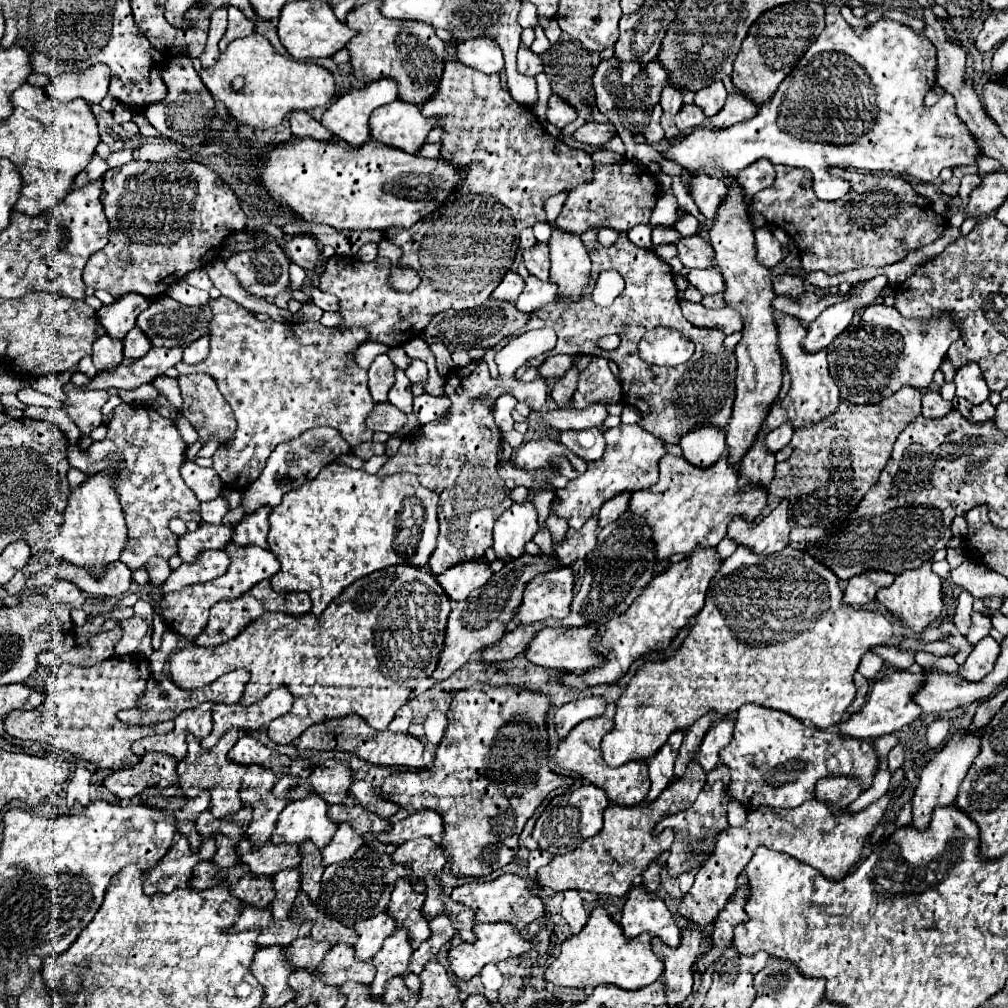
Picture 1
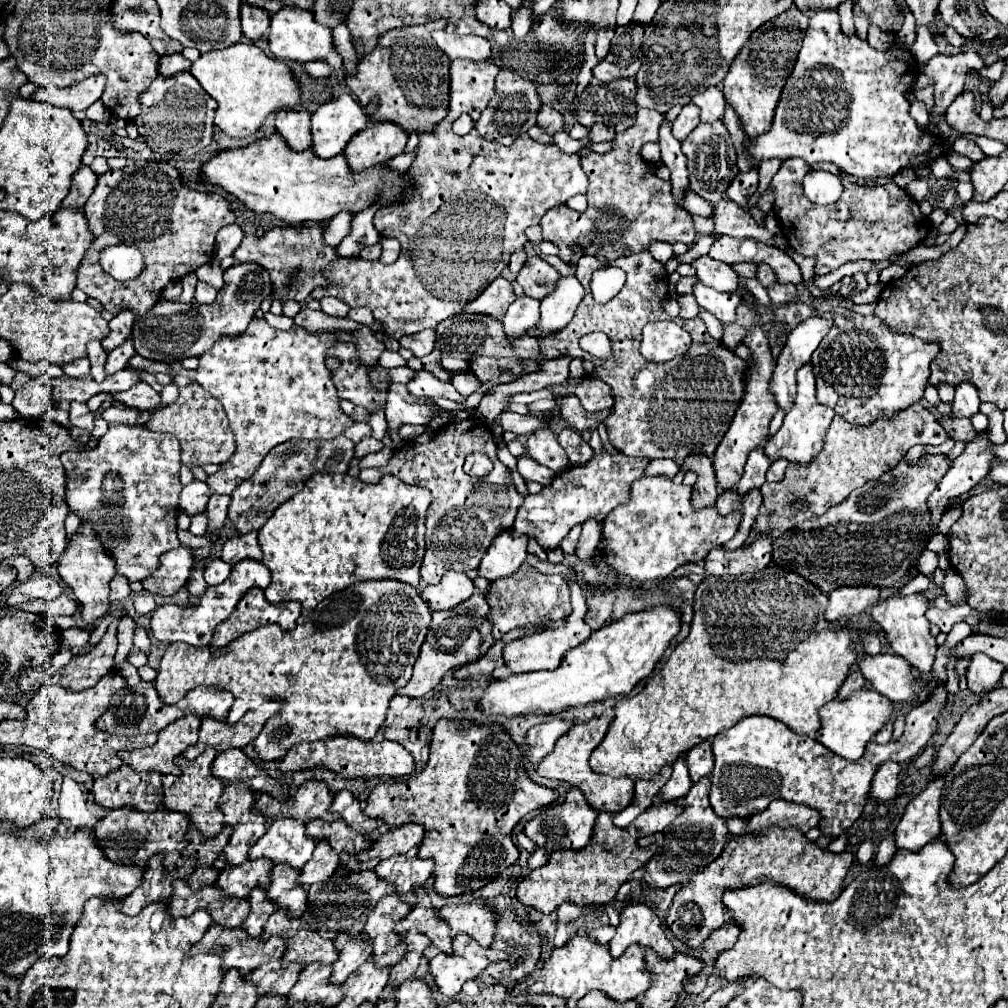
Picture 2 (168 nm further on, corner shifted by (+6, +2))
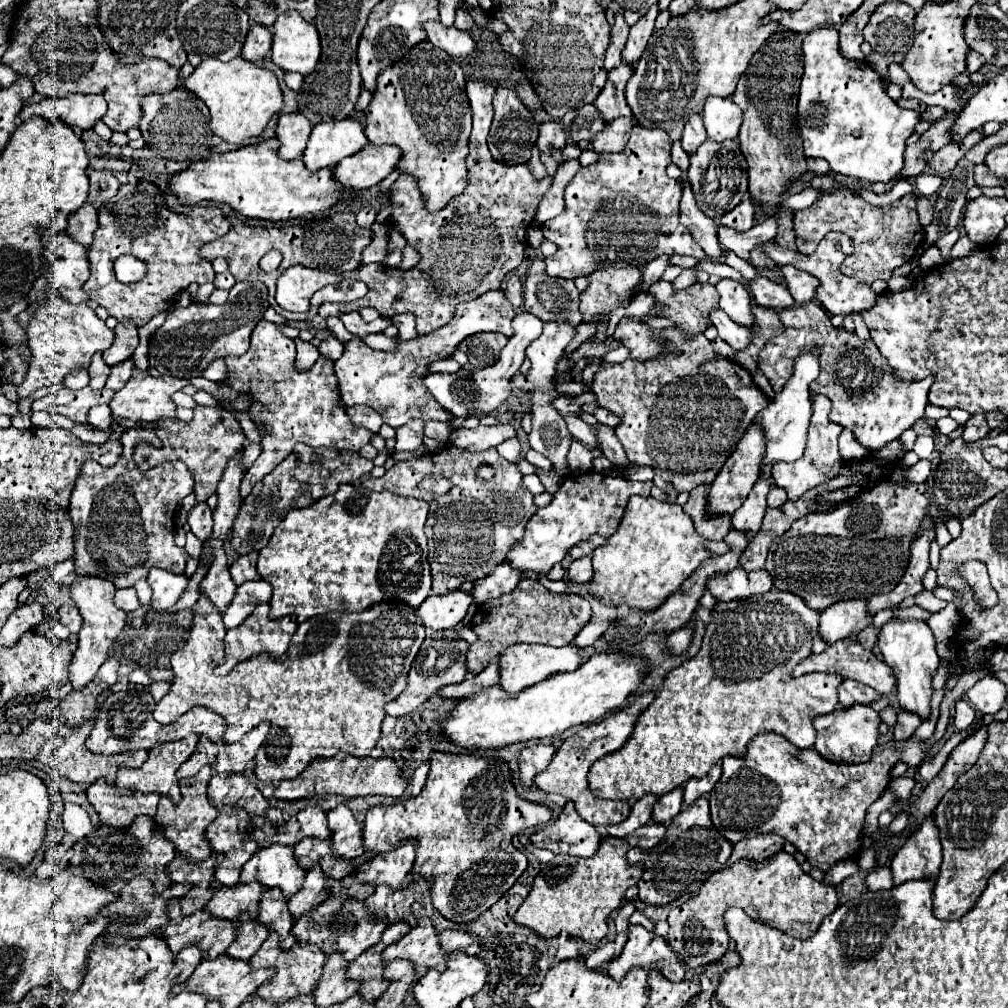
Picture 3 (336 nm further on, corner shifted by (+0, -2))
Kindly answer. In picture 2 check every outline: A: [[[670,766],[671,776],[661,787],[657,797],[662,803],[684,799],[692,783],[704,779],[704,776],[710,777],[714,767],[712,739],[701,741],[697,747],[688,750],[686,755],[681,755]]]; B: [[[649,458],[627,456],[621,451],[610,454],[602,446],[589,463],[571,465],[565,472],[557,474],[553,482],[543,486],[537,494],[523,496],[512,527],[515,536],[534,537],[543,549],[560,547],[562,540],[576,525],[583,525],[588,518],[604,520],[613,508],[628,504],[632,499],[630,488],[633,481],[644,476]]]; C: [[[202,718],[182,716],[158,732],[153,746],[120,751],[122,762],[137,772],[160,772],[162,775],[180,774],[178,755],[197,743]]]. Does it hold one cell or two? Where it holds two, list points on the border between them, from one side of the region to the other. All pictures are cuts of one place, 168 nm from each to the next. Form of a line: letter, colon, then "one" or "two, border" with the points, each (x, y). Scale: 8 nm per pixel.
A: two, border (686, 755), (686, 768), (689, 779), (692, 782)
B: one
C: one

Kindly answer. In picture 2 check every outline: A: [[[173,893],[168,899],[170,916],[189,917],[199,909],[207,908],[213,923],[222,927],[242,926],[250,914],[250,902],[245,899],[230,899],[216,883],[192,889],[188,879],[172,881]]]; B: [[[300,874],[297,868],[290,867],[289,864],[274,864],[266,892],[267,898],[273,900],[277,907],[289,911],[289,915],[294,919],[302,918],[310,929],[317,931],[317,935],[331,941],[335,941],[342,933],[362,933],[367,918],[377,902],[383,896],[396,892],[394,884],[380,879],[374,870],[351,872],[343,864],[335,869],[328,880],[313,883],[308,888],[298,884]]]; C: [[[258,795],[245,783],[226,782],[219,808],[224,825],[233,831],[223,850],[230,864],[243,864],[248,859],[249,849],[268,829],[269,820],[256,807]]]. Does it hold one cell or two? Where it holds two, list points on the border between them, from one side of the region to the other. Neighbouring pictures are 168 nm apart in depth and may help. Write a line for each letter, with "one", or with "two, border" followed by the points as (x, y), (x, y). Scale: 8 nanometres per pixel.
A: one
B: two, border (307, 888), (305, 890), (306, 907), (301, 917)
C: one

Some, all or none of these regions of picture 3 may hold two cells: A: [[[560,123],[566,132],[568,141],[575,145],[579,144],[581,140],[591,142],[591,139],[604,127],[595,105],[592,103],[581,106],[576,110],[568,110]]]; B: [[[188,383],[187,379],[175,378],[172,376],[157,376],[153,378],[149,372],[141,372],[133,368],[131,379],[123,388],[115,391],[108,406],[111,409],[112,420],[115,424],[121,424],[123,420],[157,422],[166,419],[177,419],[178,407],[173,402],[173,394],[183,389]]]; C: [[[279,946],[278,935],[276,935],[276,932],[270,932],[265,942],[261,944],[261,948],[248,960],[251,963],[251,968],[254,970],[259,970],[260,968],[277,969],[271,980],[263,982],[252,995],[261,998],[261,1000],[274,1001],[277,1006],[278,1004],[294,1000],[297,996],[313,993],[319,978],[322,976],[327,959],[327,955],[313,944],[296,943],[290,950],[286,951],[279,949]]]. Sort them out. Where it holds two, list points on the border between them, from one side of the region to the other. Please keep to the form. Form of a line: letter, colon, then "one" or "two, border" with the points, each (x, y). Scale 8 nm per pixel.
A: one
B: one
C: one

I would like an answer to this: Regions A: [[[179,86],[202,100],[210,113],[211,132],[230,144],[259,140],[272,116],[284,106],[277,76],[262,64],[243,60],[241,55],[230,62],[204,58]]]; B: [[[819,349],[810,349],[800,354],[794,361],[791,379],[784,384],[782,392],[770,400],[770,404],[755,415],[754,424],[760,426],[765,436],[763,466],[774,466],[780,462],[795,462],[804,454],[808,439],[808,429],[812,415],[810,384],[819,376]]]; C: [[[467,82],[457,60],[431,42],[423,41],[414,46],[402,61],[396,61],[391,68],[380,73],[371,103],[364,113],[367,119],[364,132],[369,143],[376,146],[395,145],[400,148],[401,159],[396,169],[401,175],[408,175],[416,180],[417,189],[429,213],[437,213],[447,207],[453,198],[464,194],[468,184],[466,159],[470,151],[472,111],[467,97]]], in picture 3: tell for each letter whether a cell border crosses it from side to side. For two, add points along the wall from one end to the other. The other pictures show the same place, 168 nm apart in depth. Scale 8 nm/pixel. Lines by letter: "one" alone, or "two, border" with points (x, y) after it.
A: one
B: one
C: one

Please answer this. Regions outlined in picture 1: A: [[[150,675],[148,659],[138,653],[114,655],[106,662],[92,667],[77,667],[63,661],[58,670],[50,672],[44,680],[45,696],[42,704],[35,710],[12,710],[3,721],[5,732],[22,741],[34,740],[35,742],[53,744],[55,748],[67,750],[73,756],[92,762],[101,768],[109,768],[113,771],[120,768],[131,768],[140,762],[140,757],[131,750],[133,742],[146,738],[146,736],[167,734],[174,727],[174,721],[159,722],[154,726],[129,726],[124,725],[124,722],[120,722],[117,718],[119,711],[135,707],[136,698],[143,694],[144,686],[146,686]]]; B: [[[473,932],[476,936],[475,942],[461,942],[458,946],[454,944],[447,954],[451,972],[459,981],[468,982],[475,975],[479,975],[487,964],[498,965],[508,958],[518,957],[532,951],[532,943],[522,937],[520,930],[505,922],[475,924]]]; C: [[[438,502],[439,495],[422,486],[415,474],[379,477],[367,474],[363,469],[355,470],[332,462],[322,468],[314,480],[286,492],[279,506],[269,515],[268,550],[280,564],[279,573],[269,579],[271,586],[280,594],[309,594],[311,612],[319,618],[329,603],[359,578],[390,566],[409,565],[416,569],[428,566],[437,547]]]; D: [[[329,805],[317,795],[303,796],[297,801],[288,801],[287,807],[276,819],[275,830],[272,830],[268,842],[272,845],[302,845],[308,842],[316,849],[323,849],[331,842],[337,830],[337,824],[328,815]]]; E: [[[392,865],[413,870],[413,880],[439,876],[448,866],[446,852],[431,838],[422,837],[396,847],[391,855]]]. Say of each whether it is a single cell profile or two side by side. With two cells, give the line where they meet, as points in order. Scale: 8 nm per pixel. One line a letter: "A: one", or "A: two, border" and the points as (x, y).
A: one
B: one
C: one
D: one
E: one

